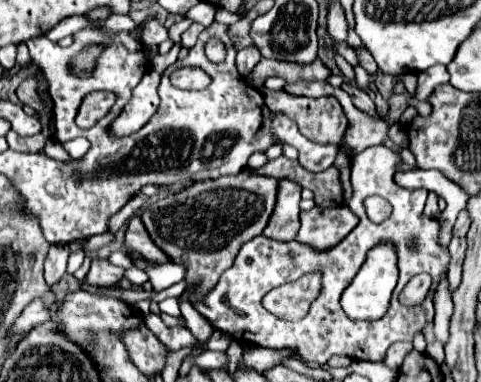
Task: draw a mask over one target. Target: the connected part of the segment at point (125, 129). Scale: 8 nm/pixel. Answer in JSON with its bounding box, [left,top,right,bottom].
[112,69,160,135]

